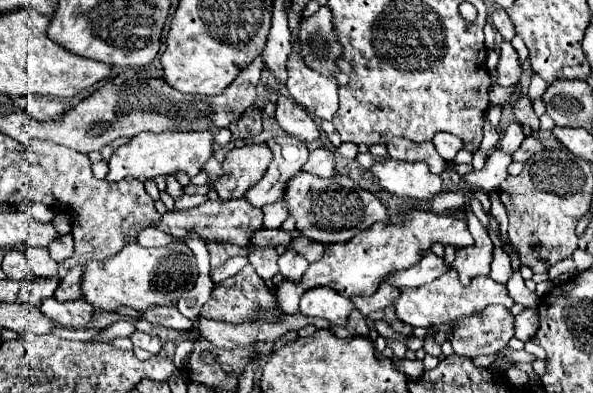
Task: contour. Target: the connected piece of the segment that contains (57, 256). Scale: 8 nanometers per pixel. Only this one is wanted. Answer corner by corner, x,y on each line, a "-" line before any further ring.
63,235
63,237
57,237
51,245
49,245
49,251
51,251
51,257
55,261
63,261
67,257
73,255
73,235

